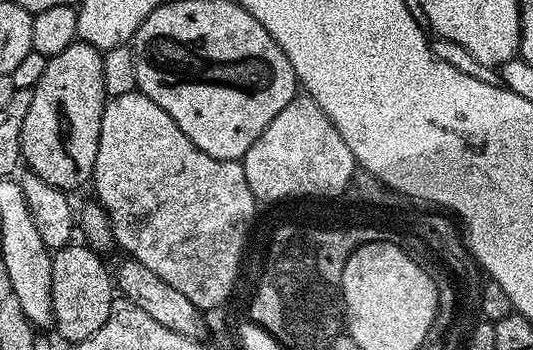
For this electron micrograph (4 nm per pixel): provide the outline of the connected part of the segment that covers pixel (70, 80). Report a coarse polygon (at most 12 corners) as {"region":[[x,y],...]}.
{"region":[[103,56],[47,59],[21,124],[45,184],[92,181],[107,107]]}

